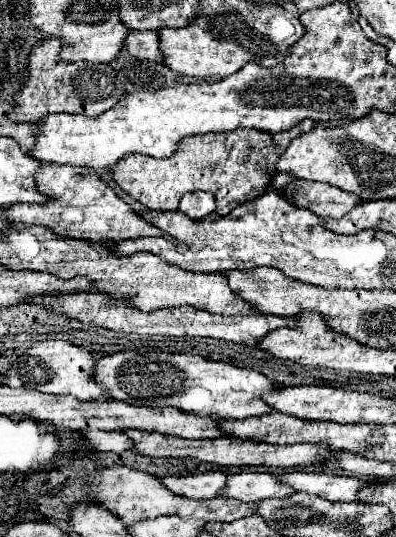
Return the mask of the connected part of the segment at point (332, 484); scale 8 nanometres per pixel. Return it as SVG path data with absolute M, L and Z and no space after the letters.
M295 471L295 473L283 473L279 475L285 485L291 485L291 489L301 493L319 495L329 501L357 501L357 491L365 487L367 483L355 477L343 477L333 473L307 473L307 471Z

